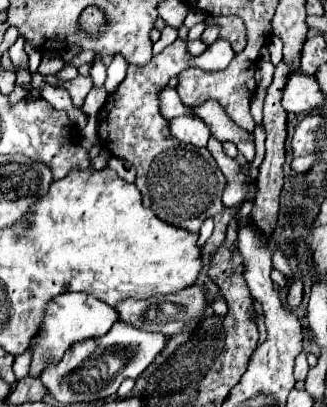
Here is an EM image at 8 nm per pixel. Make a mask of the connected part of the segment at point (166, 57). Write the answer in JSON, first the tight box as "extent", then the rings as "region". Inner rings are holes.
{"extent":[98,39,236,233],"region":[[[176,39],[160,55],[144,67],[130,65],[124,81],[114,93],[108,95],[104,107],[98,113],[98,139],[100,145],[114,157],[126,159],[136,167],[136,187],[144,197],[144,205],[150,207],[162,221],[198,233],[208,217],[216,217],[224,211],[222,173],[206,147],[194,147],[180,143],[166,133],[166,119],[160,115],[156,91],[188,67],[200,67],[206,71],[226,69],[236,57],[230,41],[214,41],[202,55],[194,57],[188,53],[186,39]]]}

